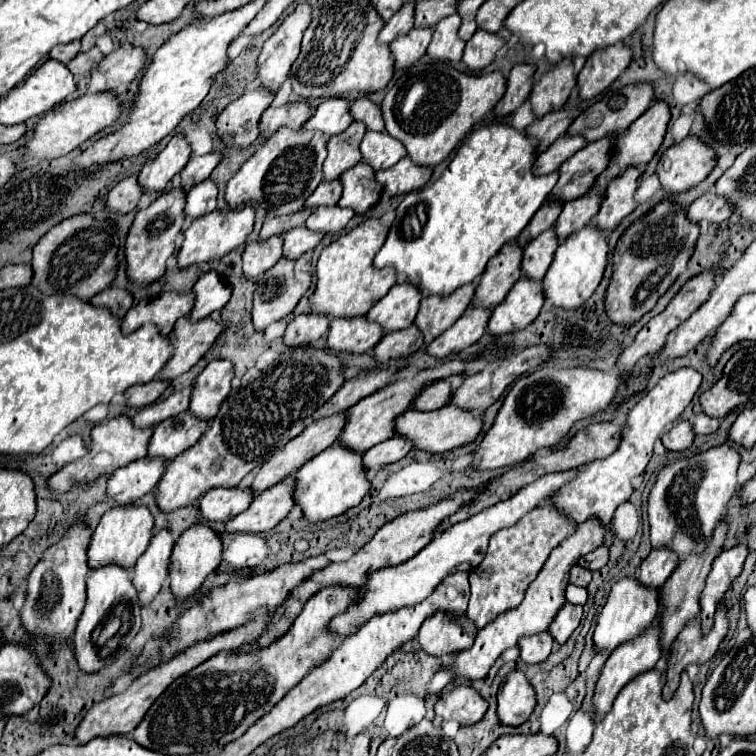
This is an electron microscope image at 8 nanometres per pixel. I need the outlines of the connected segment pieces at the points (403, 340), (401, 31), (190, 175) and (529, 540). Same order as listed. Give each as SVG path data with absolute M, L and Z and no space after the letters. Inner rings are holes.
M411 325L401 331L385 333L375 347L375 357L379 363L389 363L391 359L413 355L421 345L423 345L423 335L415 325Z
M405 3L383 27L379 33L381 43L391 43L393 39L405 35L413 27L413 13L415 13L415 3Z
M207 153L203 157L191 157L191 161L181 171L181 187L191 189L193 185L205 181L213 173L213 169L221 163L221 159L223 159L221 153Z
M541 505L529 511L523 519L519 519L513 527L497 531L489 541L489 551L479 565L477 571L469 573L471 581L471 599L467 617L483 629L487 623L495 621L501 613L515 609L525 595L525 589L537 577L541 567L545 565L549 553L575 529L573 521L567 521L557 509L551 505Z

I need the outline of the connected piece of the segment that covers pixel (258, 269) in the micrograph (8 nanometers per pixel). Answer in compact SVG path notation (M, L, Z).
M283 235L269 237L267 241L255 241L245 245L243 251L243 273L245 277L261 277L271 269L283 255Z

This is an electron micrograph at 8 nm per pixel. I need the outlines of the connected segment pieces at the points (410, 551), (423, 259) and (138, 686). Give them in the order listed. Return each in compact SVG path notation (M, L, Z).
M467 489L467 491L459 491L455 499L451 501L441 501L441 503L435 503L427 509L417 509L417 511L409 511L397 519L393 519L391 523L383 525L375 537L365 545L361 547L349 561L343 561L343 563L329 563L325 569L319 569L315 571L311 577L307 577L299 587L295 587L289 595L291 601L299 601L301 605L307 603L319 589L323 587L329 587L329 585L343 585L343 587L363 587L367 577L377 571L377 569L383 569L383 567L391 567L391 565L399 565L399 563L405 563L409 561L411 557L415 557L425 545L427 541L431 541L437 525L443 523L443 519L447 519L449 515L453 515L457 509L461 509L463 505L467 505L473 497L475 497L477 491L473 489Z
M507 123L483 125L471 131L463 141L465 143L457 149L453 161L435 183L405 195L397 207L397 217L391 225L389 237L375 255L377 269L393 265L401 277L417 283L423 295L449 295L457 287L471 283L477 275L481 275L487 261L497 255L505 243L519 237L559 179L559 171L549 175L533 173L539 139L529 137L525 131L517 131Z
M251 621L251 623L247 623L247 625L243 625L243 627L235 629L235 631L221 633L221 635L215 635L215 637L211 637L211 639L207 639L207 641L201 641L201 643L193 645L191 649L187 649L185 653L179 653L179 655L175 655L173 659L161 663L159 667L149 669L147 673L143 673L141 677L137 677L137 679L129 685L129 689L125 689L123 693L117 693L117 695L113 695L113 697L107 697L107 699L103 699L101 703L95 703L95 705L89 709L89 713L83 717L81 725L77 725L77 729L75 729L75 739L77 739L81 745L85 745L85 743L91 741L93 737L107 737L107 735L121 735L121 737L123 737L123 735L131 733L131 731L141 723L143 715L145 715L147 709L153 705L153 701L155 701L177 677L185 675L187 671L195 669L197 665L201 665L203 661L211 659L213 655L217 655L217 653L221 653L221 651L237 649L239 645L243 645L243 643L247 643L247 641L255 641L255 637L259 637L259 635L263 633L265 627L267 627L265 621Z

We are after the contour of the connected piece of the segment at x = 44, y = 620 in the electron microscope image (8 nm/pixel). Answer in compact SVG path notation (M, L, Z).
M75 525L63 541L51 545L33 571L27 577L27 601L21 611L21 621L25 629L33 635L51 635L51 637L71 637L77 625L79 615L85 607L85 579L89 575L87 565L87 547L91 541L91 529Z

